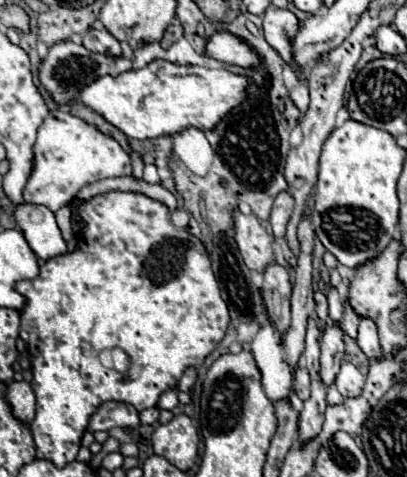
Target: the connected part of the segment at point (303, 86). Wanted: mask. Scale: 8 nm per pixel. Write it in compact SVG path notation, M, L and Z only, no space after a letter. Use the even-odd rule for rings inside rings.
M300 78L300 80L296 82L296 86L294 86L292 92L290 92L290 98L292 98L294 104L298 106L298 110L304 114L306 108L308 108L308 104L310 104L310 98L308 98L308 80L306 80L306 78Z

